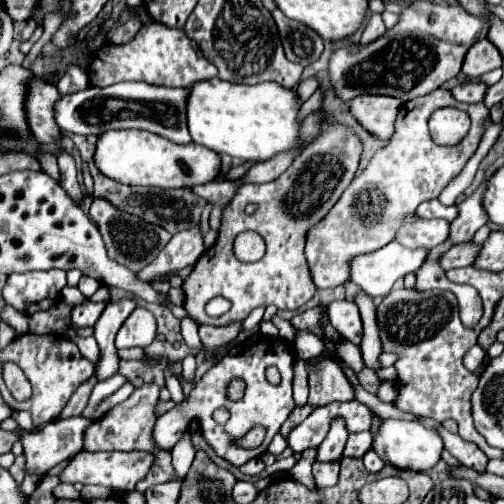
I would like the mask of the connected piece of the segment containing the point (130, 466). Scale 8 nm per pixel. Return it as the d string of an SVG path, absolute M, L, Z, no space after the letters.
M81 451L73 457L73 461L65 467L65 471L59 475L59 479L63 483L83 483L83 485L103 485L109 487L113 491L121 491L121 493L129 493L135 491L135 485L145 479L145 475L149 473L149 469L155 463L155 455L147 453L147 451L129 451L129 453L121 453L121 451Z

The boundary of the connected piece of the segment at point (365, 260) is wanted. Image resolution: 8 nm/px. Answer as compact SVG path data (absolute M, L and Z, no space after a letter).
M391 241L373 253L353 257L349 261L349 281L371 297L385 297L393 283L399 277L417 271L425 257L425 249L407 249L401 243Z

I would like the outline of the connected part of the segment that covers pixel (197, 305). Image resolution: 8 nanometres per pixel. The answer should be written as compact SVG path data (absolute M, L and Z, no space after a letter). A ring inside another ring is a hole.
M337 123L323 129L321 135L291 163L291 167L275 181L265 185L243 185L223 211L217 243L207 249L191 275L183 281L185 309L199 325L229 325L243 321L253 309L275 305L277 309L295 311L315 295L309 267L303 255L309 227L315 227L355 177L361 155L361 143L351 129ZM255 205L255 213L247 215L245 207ZM243 231L255 231L265 239L267 253L257 263L241 263L233 255L233 241ZM213 297L231 301L231 309L221 317L207 317L205 303Z

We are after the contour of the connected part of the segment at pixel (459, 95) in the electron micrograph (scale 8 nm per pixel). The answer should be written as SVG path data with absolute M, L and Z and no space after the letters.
M461 83L453 89L453 97L457 101L465 101L465 103L477 103L483 101L485 97L485 83Z

